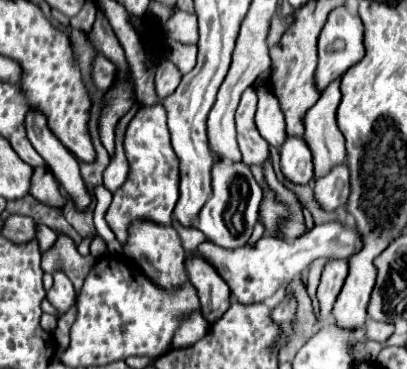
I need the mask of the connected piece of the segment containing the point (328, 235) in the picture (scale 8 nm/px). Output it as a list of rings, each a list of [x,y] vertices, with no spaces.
[[[328,222],[314,226],[308,230],[304,236],[296,238],[294,242],[280,240],[276,236],[264,234],[256,244],[244,244],[238,248],[222,248],[210,240],[202,242],[198,246],[198,252],[218,270],[218,274],[224,278],[224,282],[230,286],[232,294],[236,296],[238,302],[242,304],[252,304],[252,302],[264,302],[266,298],[272,298],[274,294],[280,294],[292,278],[300,276],[302,270],[310,266],[312,260],[316,258],[346,258],[352,256],[360,248],[360,236],[356,236],[356,230],[346,230],[340,222]]]

